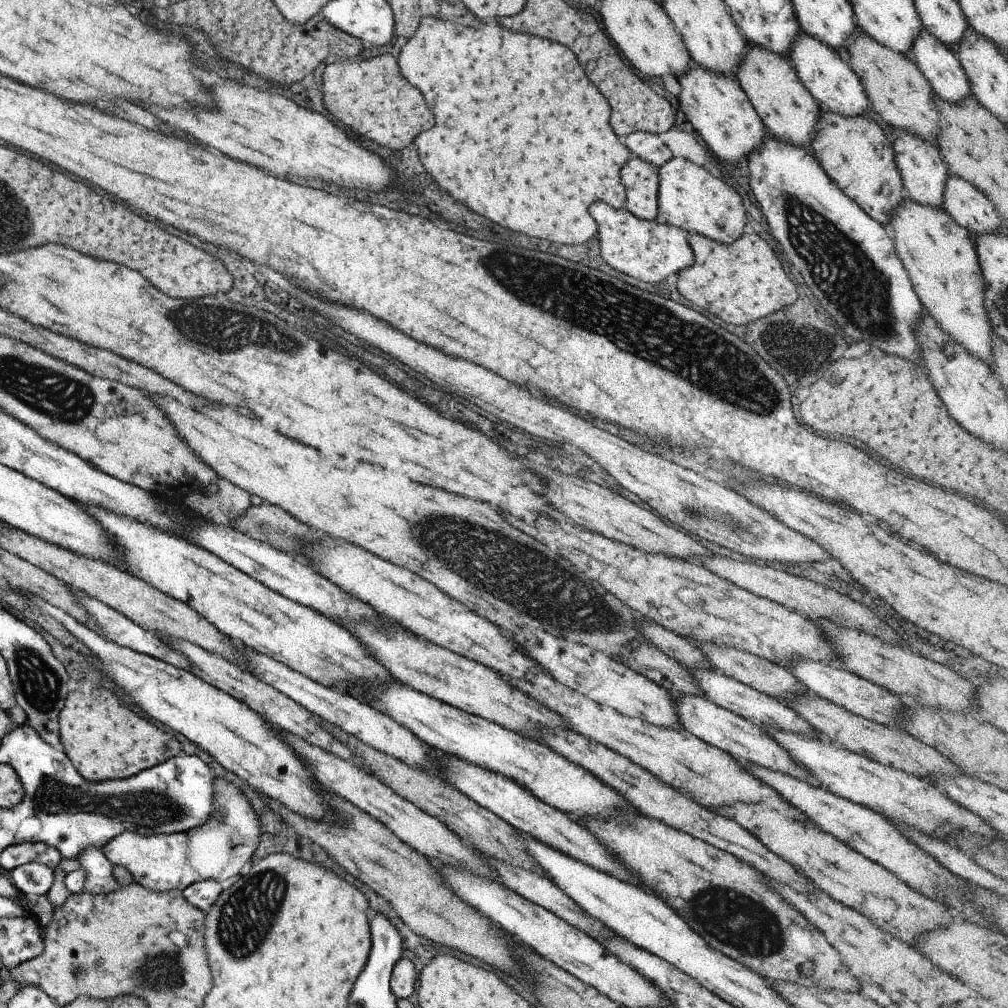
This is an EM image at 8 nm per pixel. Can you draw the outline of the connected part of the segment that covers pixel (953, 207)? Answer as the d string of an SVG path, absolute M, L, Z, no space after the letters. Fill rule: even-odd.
M951 175L943 188L941 208L972 236L993 234L1002 219L991 202L965 179Z

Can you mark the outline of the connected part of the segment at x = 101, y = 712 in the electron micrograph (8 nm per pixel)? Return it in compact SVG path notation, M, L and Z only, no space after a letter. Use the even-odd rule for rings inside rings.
M81 679L75 690L66 695L63 708L58 713L58 734L60 748L69 758L75 772L87 782L105 782L105 780L123 780L135 776L143 770L157 766L177 756L181 746L171 734L159 730L149 720L137 716L136 712L123 706L121 700L103 686L91 684Z

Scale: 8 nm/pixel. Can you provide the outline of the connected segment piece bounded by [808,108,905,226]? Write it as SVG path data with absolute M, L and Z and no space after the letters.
M820 108L808 151L815 154L820 168L841 193L879 225L887 224L897 204L905 198L892 146L873 120L863 116L845 118Z

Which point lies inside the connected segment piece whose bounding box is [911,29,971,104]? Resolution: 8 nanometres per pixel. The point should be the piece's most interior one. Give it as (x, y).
(938, 65)

